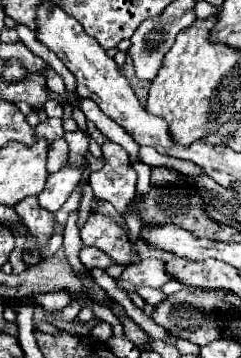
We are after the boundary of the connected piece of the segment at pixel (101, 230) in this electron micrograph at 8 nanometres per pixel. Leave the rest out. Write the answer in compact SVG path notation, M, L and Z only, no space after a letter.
M103 213L89 215L85 227L81 229L81 241L87 247L101 249L117 265L131 265L135 259L127 231L109 215Z

